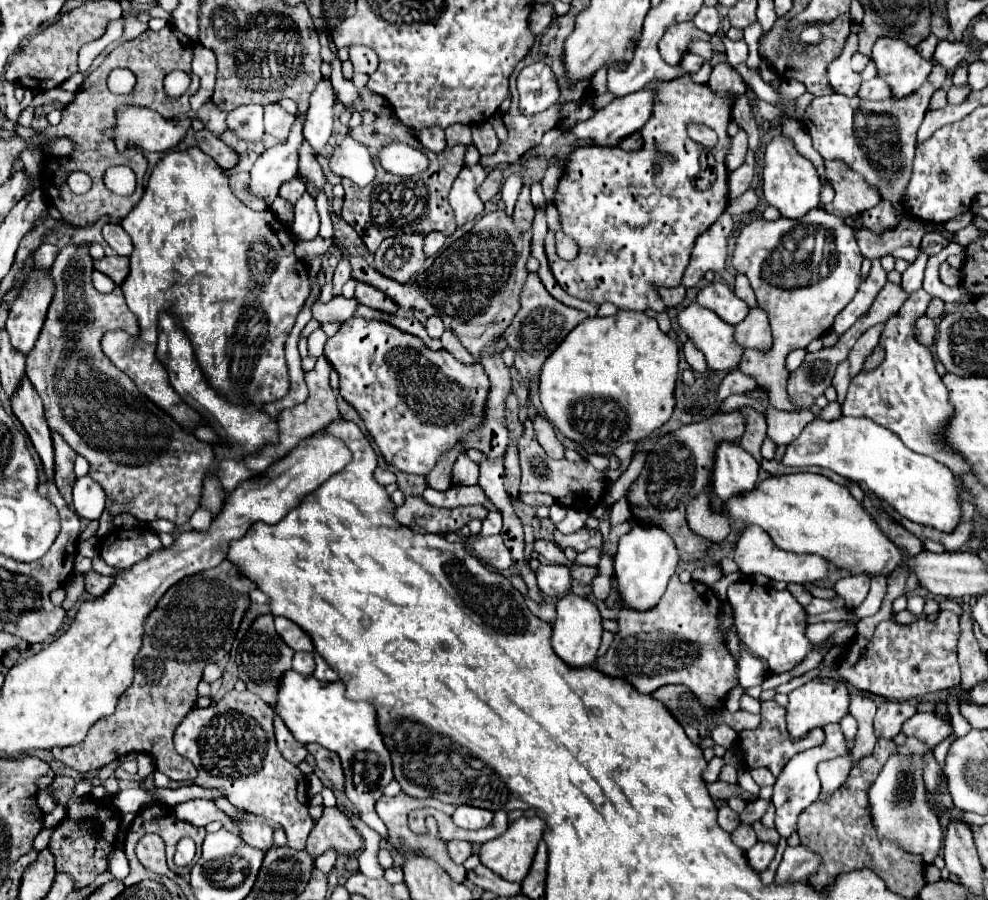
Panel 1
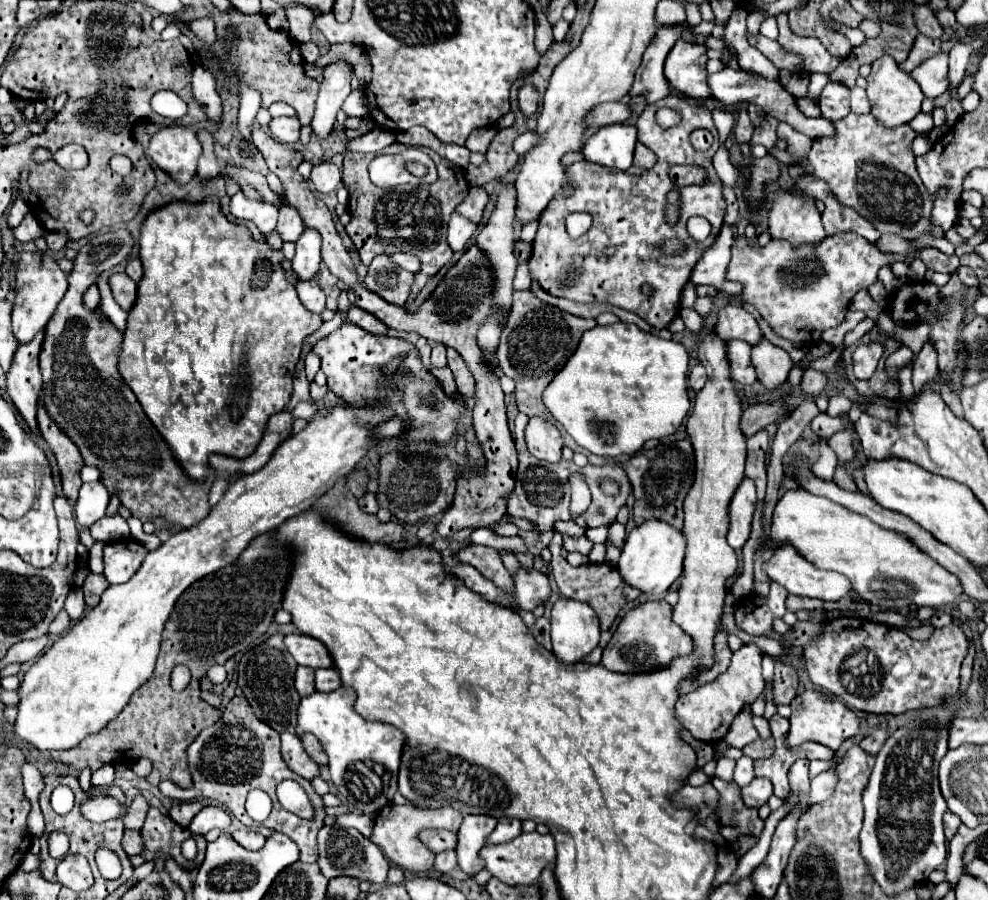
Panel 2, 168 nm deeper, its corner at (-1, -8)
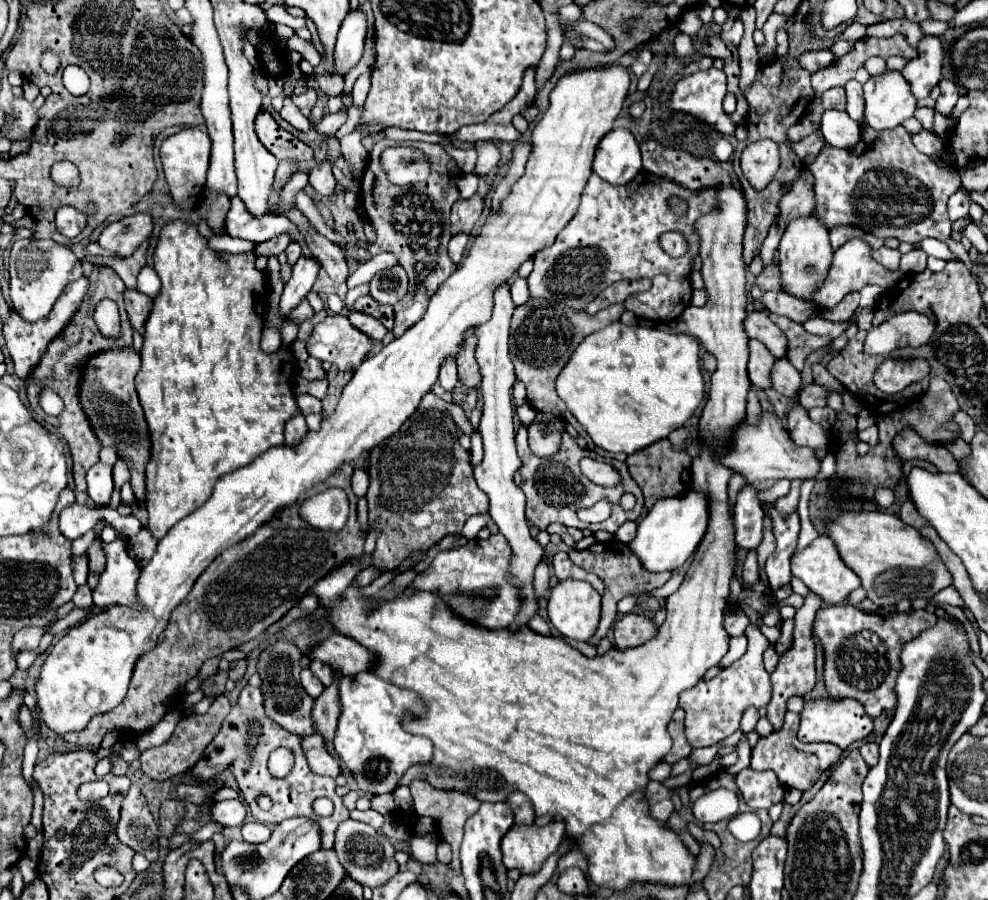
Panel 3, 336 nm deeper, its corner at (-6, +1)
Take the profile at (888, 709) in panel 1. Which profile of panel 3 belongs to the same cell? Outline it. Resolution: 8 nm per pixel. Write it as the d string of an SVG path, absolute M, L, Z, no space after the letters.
M862 743L860 755L862 755L862 759L866 761L868 767L874 767L878 763L878 745L876 743Z

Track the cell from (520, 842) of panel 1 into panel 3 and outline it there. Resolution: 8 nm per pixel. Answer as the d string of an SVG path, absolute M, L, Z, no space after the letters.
M554 821L544 827L514 825L502 839L504 865L522 873L536 873L566 837L566 823Z

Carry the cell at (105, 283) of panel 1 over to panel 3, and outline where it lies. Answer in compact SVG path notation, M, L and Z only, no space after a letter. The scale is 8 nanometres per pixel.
M80 277L72 283L68 283L64 287L64 291L60 293L60 297L54 303L54 309L44 317L38 319L34 323L24 321L18 311L10 311L10 317L4 321L4 337L6 337L6 345L8 351L12 355L14 367L16 367L16 375L26 381L28 379L28 371L32 371L32 367L36 367L36 363L40 361L40 355L44 353L44 347L48 347L48 341L52 341L52 335L60 333L60 327L64 327L64 323L68 323L68 319L72 319L76 307L80 307L80 299L84 299L84 291L88 291L88 279Z

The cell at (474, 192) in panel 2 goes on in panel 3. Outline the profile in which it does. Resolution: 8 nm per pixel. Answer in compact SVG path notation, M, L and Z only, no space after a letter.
M474 195L470 199L458 199L452 207L452 215L450 215L450 233L458 235L458 233L472 233L476 221L480 219L484 201L482 197Z

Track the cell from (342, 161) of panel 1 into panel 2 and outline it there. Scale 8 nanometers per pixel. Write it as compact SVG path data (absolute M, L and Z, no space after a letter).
M315 166L311 172L313 188L319 192L335 192L341 186L341 170L337 166Z

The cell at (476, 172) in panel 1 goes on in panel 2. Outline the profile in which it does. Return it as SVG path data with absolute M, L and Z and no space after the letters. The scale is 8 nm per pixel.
M453 212L449 220L449 232L447 232L447 242L453 248L453 252L461 252L467 246L467 242L475 236L475 230L477 230L477 224L461 216L459 212Z

